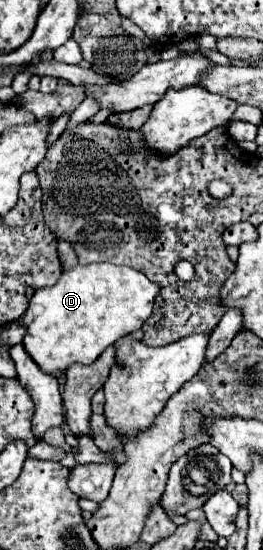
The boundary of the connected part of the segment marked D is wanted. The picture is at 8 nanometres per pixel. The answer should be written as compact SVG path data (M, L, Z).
M91 263L91 265L75 265L71 269L65 269L57 285L35 291L25 315L19 319L21 325L27 329L23 337L25 351L47 375L63 373L73 363L89 365L117 339L143 327L143 323L149 319L153 311L153 301L157 293L159 287L151 283L143 273L137 273L131 267L115 267L111 263Z

